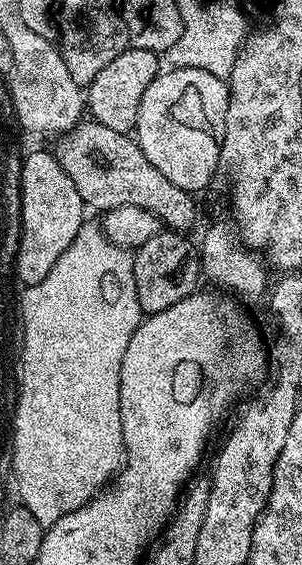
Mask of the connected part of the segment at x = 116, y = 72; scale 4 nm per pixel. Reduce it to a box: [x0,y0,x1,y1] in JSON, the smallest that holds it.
[86,47,161,134]

